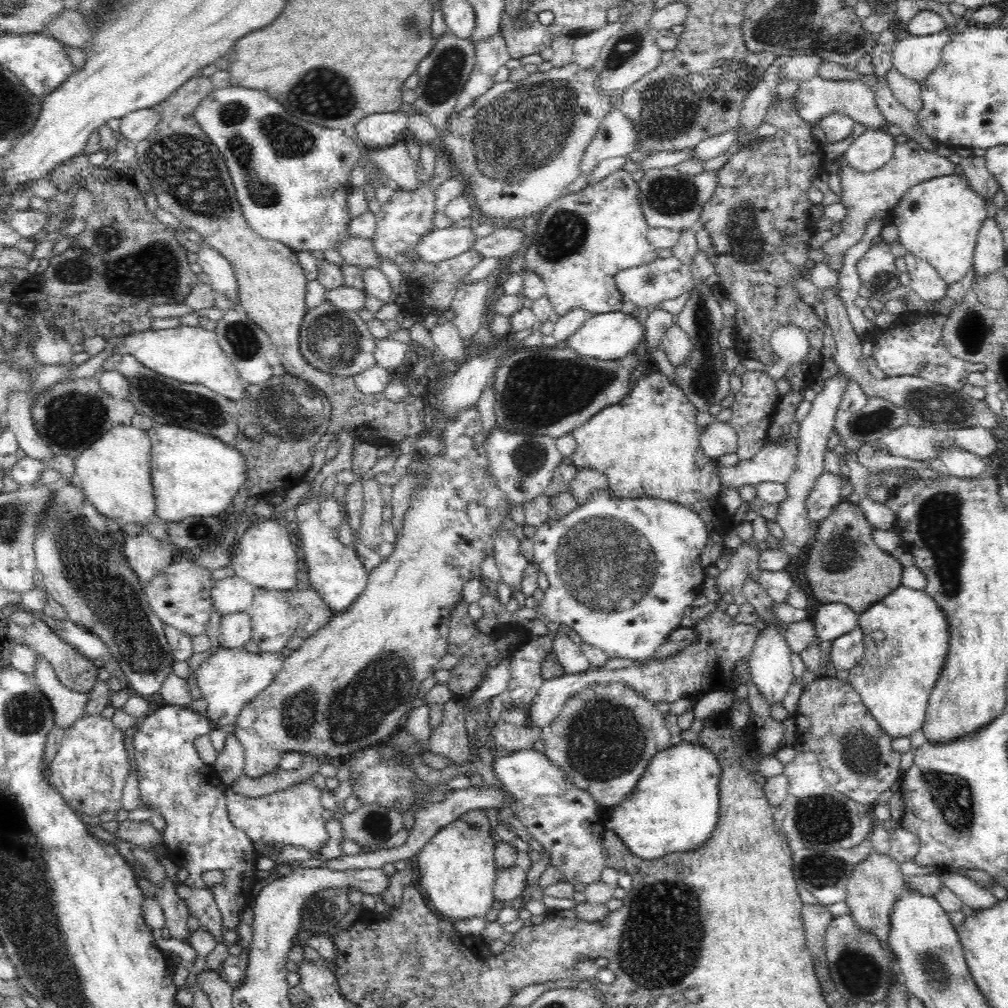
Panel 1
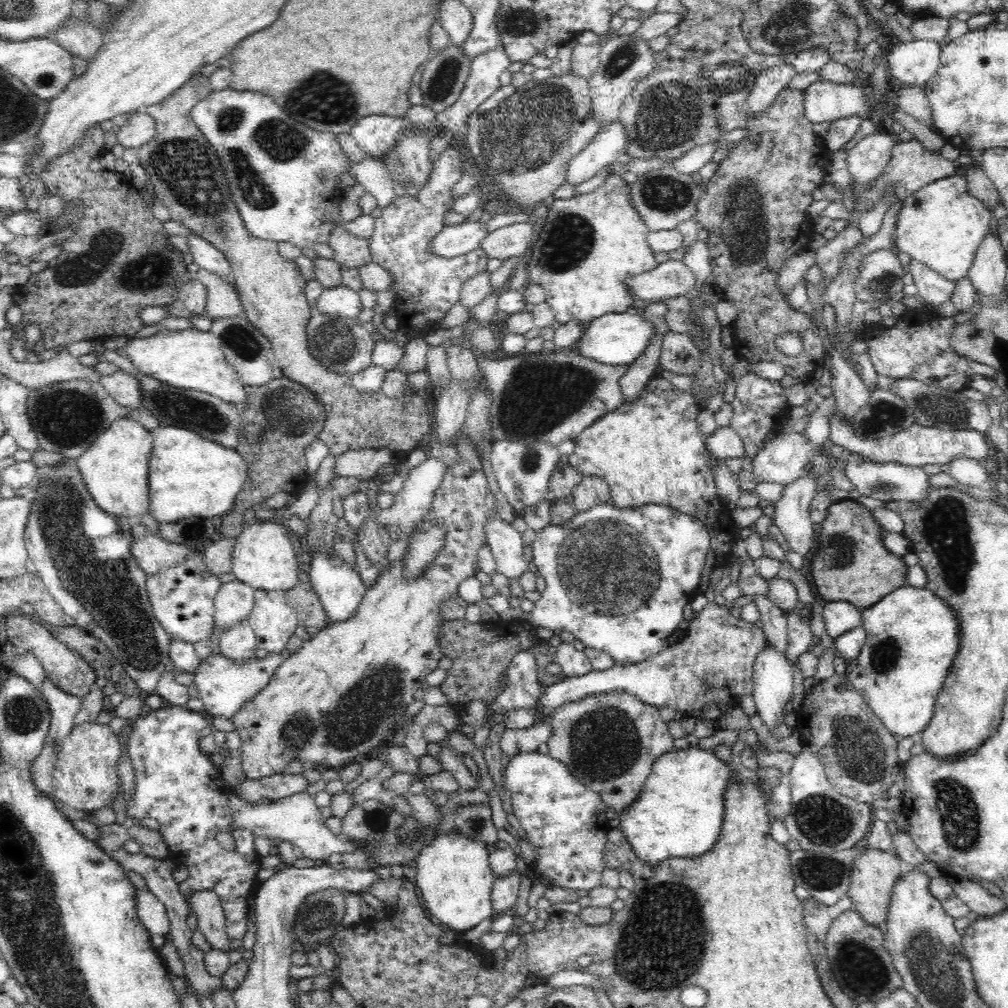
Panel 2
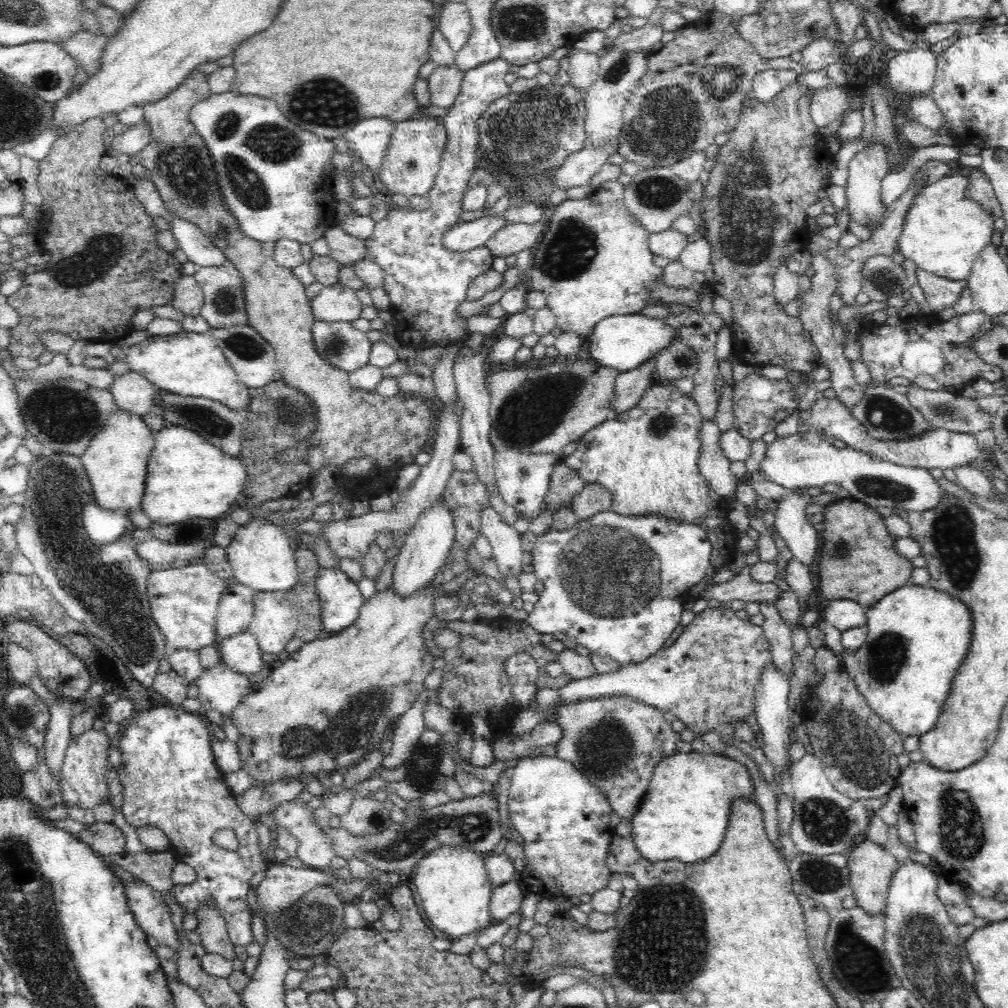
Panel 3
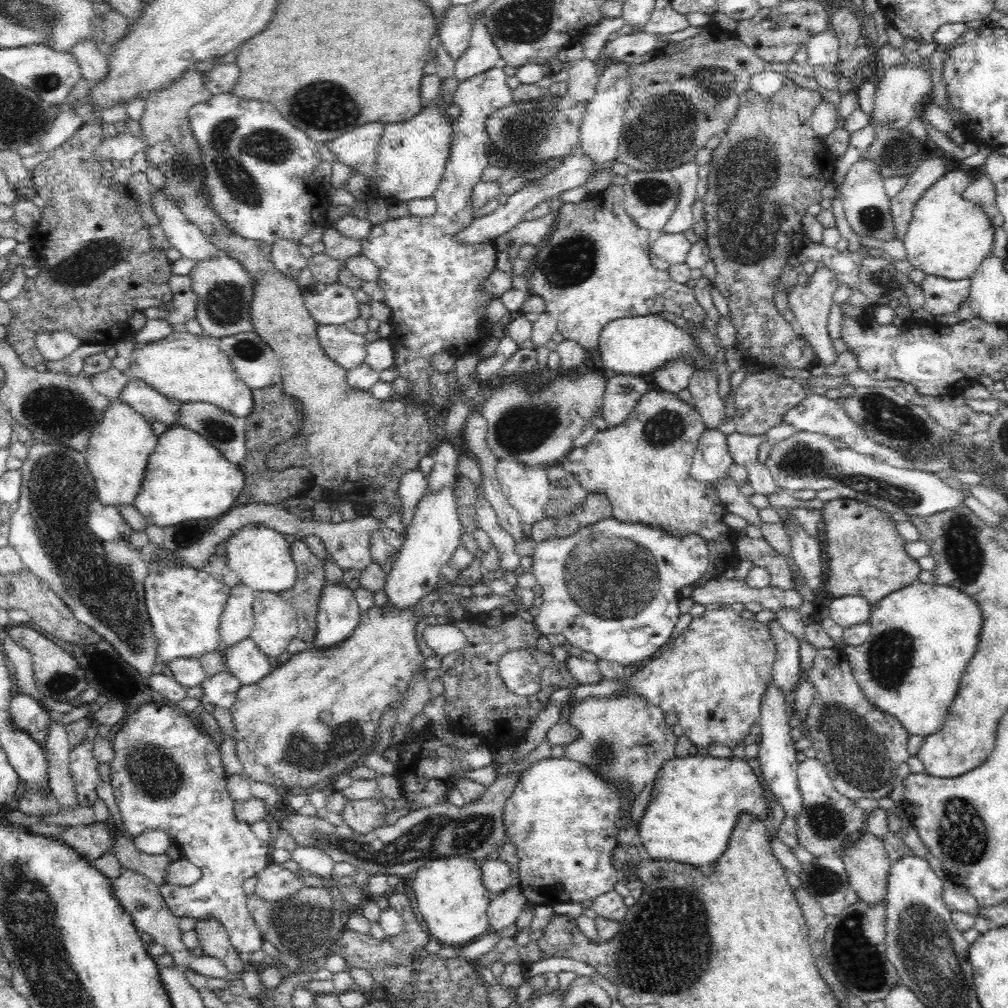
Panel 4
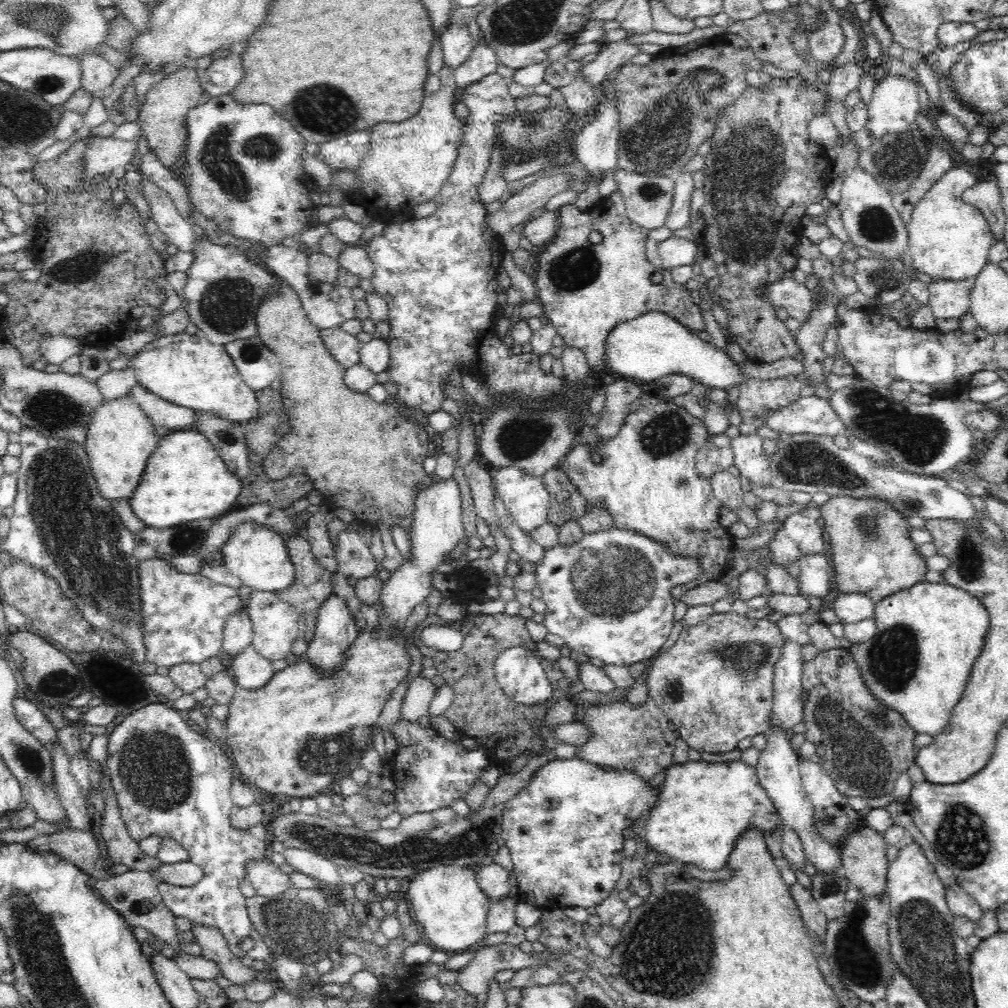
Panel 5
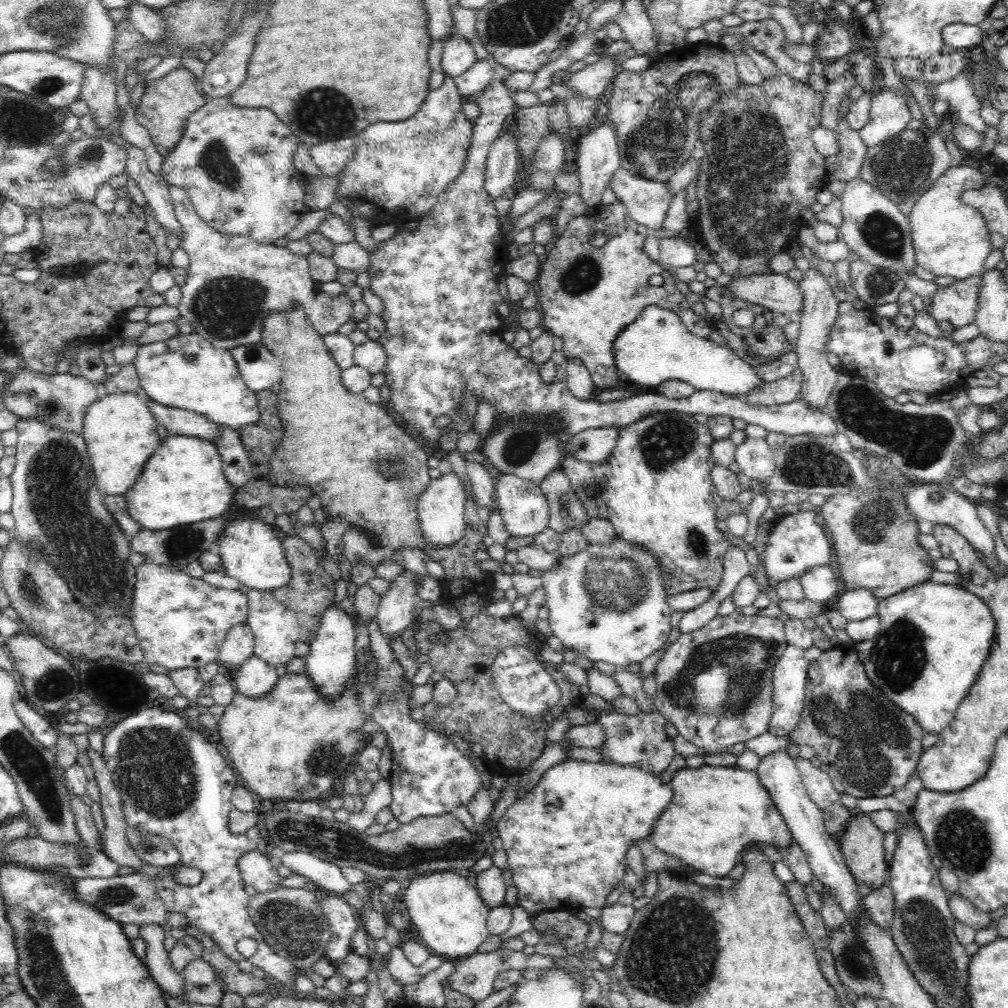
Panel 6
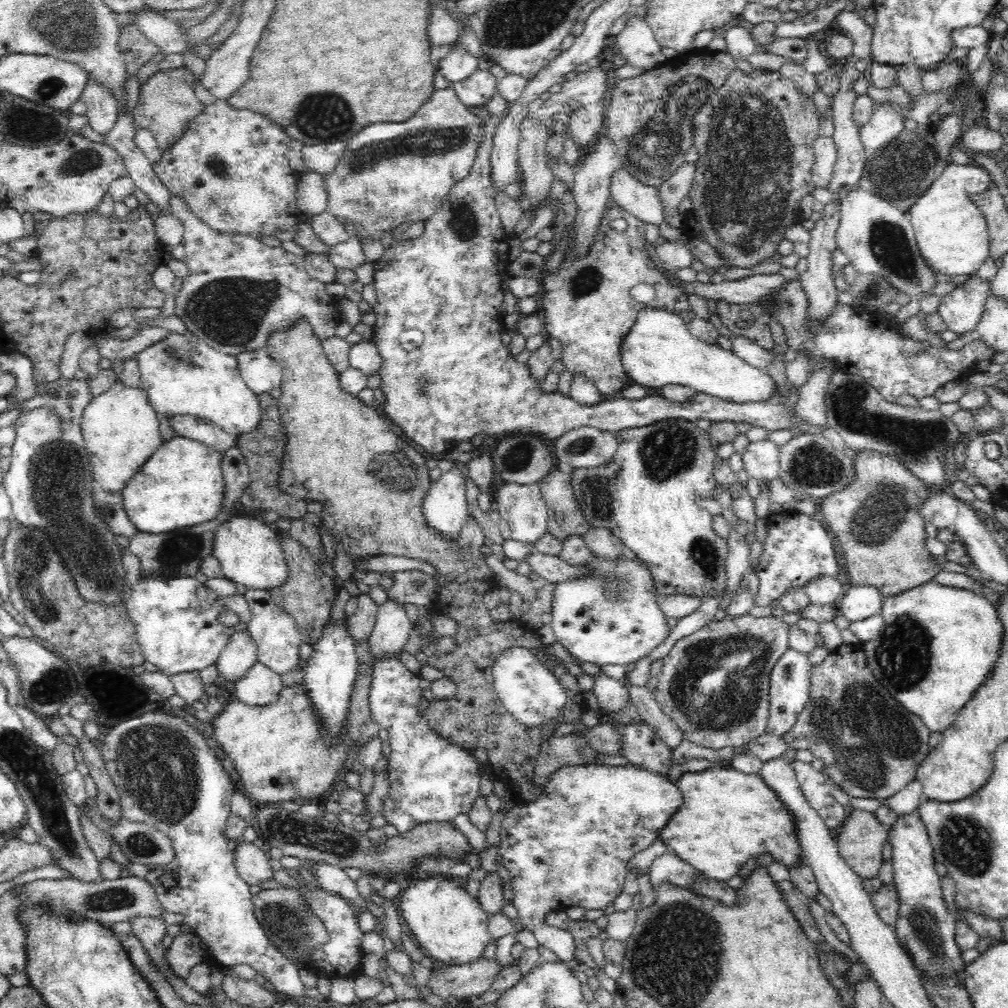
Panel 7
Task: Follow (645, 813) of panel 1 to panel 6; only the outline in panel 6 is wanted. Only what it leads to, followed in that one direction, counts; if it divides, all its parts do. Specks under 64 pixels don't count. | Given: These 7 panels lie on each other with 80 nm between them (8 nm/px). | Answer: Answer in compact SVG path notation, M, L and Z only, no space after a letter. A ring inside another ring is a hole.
M706 764L698 768L684 767L675 772L669 784L673 790L672 800L653 824L650 840L658 850L676 856L682 863L704 874L726 877L748 846L759 846L760 849L778 847L786 856L787 848L794 842L792 833L759 781L756 771L744 770L737 764L731 767Z

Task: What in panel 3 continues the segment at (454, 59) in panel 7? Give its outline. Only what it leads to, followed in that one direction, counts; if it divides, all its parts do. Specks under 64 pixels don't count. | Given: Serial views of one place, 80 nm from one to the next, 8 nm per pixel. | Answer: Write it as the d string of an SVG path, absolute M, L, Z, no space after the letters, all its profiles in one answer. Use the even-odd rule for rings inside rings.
M446 2L440 7L438 29L458 52L470 36L472 25L468 7L464 3Z

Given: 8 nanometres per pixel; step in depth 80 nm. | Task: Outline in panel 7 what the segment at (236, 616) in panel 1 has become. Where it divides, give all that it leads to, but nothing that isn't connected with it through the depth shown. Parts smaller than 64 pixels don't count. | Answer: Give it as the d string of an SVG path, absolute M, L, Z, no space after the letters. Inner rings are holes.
M256 661L244 676L235 682L234 688L236 698L244 702L244 705L268 706L279 698L283 685L279 674Z

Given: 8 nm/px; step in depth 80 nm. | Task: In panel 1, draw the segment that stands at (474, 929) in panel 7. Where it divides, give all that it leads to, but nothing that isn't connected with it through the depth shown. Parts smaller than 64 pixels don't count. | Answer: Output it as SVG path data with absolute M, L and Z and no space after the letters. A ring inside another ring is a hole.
M456 819L443 826L419 850L419 877L415 883L421 884L437 913L452 922L486 914L494 900L493 888L497 873L494 850L497 842L498 839L489 830Z

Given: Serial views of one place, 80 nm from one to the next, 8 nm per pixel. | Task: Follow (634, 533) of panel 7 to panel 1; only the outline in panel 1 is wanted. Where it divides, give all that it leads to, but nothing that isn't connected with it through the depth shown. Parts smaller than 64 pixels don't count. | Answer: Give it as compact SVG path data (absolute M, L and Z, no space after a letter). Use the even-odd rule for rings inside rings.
M648 371L633 384L620 402L603 408L571 432L577 447L567 461L576 465L577 469L604 473L612 497L660 498L699 514L709 532L701 564L713 572L716 561L726 548L723 534L733 529L735 523L732 515L721 509L718 500L721 488L718 461L708 458L700 446L698 413L684 391L666 375L660 371Z

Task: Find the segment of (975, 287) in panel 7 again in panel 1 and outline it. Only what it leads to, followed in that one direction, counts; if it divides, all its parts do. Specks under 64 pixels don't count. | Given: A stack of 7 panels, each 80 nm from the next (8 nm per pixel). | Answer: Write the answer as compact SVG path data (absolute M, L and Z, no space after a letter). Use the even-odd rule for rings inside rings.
M906 253L903 261L907 264L907 272L910 275L909 286L920 298L930 302L940 300L946 294L949 284L946 284L930 263L912 253Z

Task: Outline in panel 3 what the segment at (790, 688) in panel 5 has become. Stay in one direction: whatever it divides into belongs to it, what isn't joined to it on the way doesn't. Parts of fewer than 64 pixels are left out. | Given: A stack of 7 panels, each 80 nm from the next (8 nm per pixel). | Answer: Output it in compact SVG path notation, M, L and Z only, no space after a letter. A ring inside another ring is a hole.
M775 604L758 605L760 606L759 613L764 617L761 628L770 642L774 665L786 677L790 677L794 673L792 630L785 624Z

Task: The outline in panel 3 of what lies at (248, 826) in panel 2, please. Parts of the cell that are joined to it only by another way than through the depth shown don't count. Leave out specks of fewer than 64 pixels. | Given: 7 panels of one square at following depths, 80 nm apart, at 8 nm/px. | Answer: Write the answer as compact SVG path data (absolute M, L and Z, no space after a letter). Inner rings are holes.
M292 799L286 802L281 802L277 807L258 815L257 819L252 819L254 824L264 824L270 831L277 828L285 828L289 830L290 835L296 837L298 841L298 848L296 856L303 862L303 866L314 870L326 870L329 868L331 860L335 857L333 850L333 842L331 839L320 830L318 827L318 820L314 817L312 811L306 807L307 802L300 801L300 799Z

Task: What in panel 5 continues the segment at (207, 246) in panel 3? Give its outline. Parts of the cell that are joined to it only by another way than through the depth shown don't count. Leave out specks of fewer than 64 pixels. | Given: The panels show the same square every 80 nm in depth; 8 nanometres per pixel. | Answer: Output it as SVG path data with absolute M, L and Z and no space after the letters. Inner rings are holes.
M145 174L143 175L141 192L151 209L151 219L168 237L169 244L173 244L182 252L194 252L197 228L178 213L176 203L166 190L154 184Z

